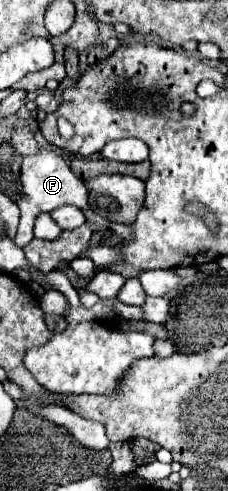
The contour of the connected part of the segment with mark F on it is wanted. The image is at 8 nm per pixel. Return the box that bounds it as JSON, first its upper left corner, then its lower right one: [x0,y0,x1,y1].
[16,148,88,246]

